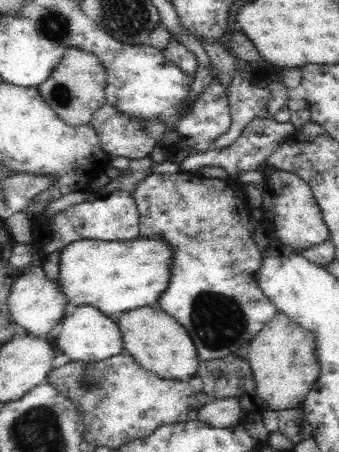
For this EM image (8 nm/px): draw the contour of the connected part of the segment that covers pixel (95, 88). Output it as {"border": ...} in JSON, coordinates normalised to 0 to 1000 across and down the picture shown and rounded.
{"border":[[[198,104],[162,157],[112,190],[133,221],[198,277],[251,277],[274,263],[286,243],[310,230],[310,197],[319,188],[310,148],[292,126],[230,108]]]}

